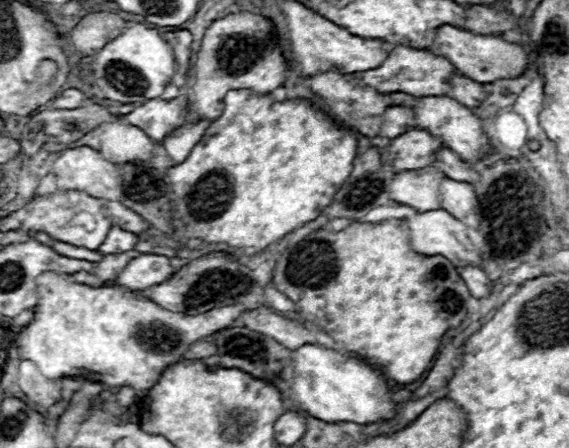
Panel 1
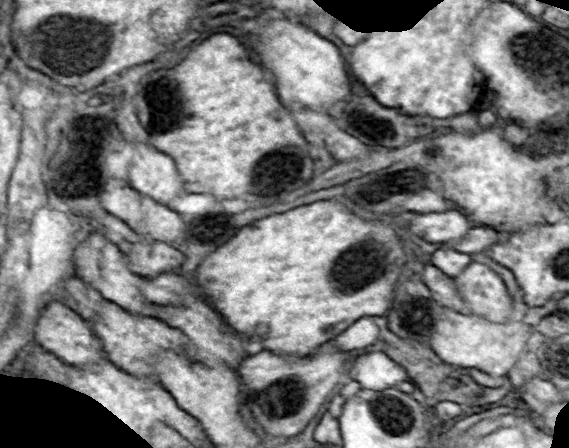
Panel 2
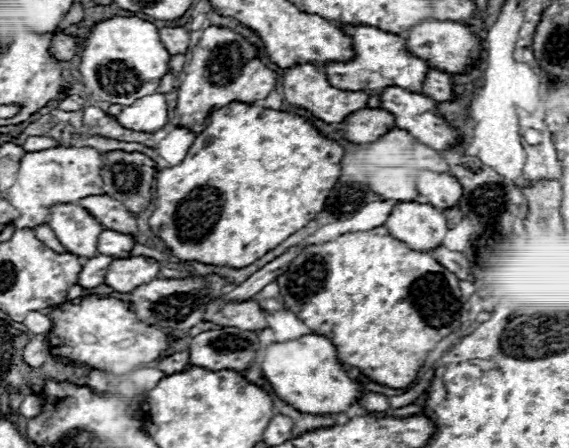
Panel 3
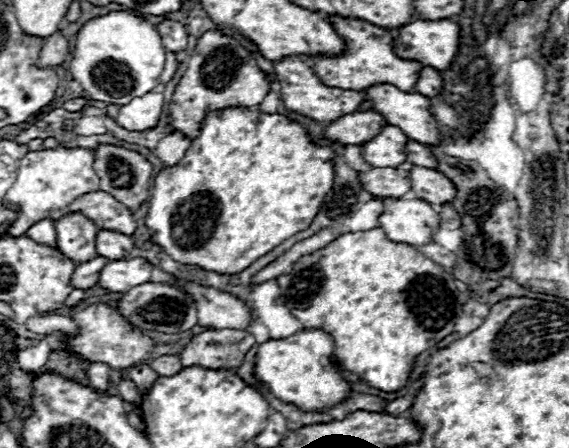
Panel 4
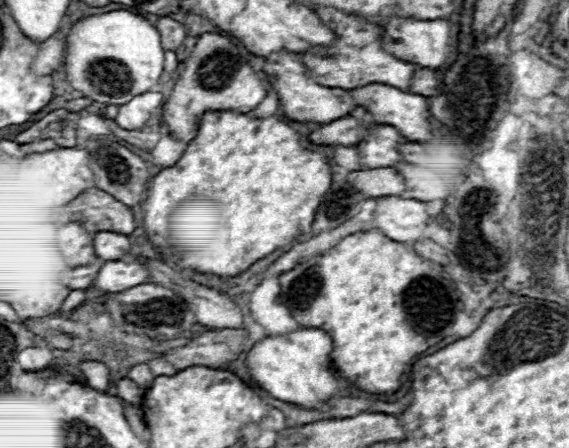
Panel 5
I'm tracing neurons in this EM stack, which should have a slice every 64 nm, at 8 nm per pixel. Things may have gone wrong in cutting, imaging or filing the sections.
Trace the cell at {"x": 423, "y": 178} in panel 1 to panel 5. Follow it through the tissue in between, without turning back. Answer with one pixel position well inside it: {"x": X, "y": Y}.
{"x": 372, "y": 183}

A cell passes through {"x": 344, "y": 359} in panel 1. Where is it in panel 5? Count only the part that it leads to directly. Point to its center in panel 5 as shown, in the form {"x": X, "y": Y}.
{"x": 296, "y": 368}

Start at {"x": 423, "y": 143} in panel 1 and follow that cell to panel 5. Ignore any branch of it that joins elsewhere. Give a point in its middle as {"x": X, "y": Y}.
{"x": 378, "y": 149}

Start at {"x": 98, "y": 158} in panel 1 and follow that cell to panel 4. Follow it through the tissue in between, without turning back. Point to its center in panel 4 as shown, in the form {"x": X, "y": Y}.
{"x": 48, "y": 179}

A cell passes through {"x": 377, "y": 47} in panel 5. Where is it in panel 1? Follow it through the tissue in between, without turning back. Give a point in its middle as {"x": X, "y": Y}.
{"x": 409, "y": 71}

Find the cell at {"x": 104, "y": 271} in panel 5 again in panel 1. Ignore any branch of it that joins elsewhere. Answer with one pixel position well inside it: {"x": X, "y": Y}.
{"x": 145, "y": 272}

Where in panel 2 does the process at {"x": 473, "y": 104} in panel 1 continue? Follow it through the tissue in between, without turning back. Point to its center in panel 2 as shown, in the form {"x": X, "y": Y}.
{"x": 88, "y": 301}

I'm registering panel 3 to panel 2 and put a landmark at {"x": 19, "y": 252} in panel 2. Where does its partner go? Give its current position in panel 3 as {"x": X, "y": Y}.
{"x": 527, "y": 112}

